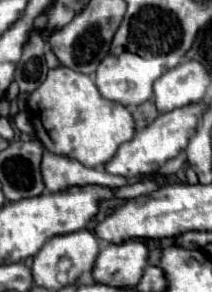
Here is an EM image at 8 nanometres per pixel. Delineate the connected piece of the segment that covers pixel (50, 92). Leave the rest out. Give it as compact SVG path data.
M67 66L49 70L45 82L29 94L27 114L35 128L39 142L61 156L73 156L85 166L107 164L123 142L135 134L135 120L131 112L99 94L95 82L81 72Z

